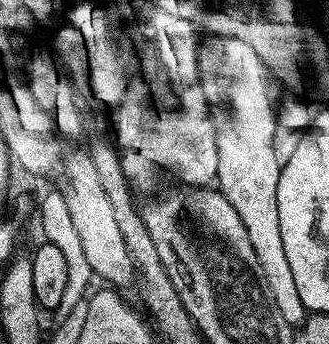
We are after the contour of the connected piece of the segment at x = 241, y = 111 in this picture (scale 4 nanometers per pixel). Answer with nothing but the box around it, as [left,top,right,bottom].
[199,35,305,327]

